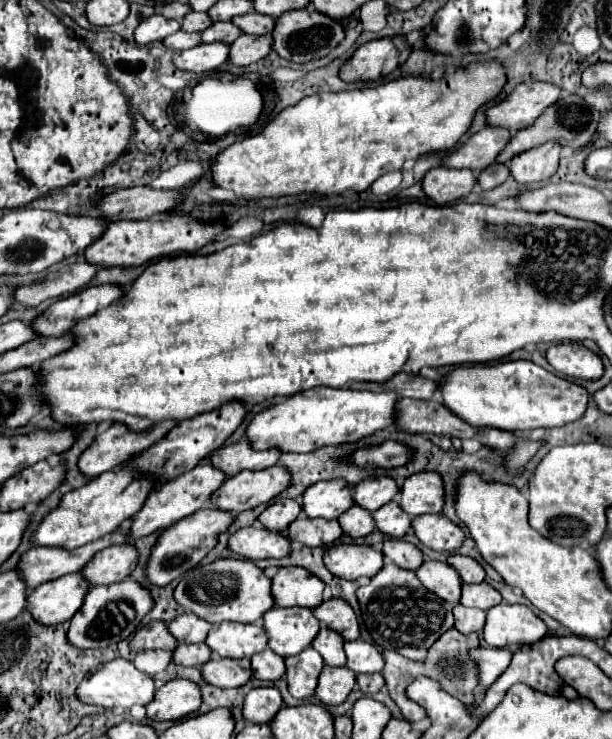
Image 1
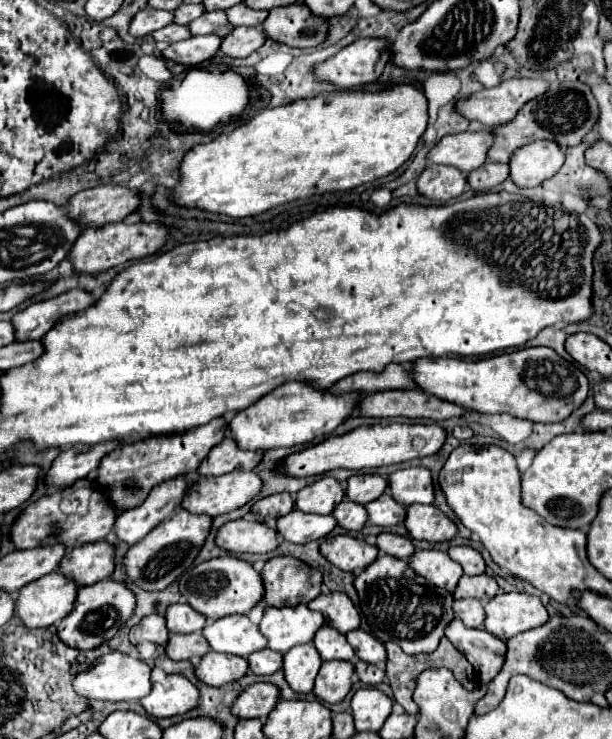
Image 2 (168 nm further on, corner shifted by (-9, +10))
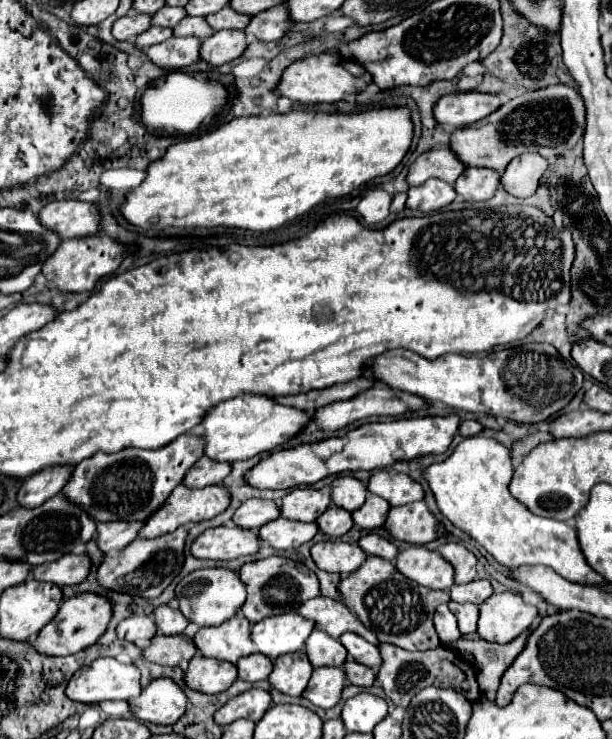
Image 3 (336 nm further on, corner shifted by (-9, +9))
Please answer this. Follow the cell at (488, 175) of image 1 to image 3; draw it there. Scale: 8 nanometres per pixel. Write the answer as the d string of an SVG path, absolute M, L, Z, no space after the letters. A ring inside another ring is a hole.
M467 168L455 182L457 194L467 202L485 202L489 200L497 186L501 184L501 174L489 168Z

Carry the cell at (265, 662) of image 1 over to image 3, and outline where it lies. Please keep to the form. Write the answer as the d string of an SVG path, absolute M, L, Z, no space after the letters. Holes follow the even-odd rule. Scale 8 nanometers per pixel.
M249 654L249 656L241 658L241 662L237 662L237 668L239 668L241 680L257 682L257 680L269 678L269 674L273 670L273 662L269 658L265 658L265 654Z

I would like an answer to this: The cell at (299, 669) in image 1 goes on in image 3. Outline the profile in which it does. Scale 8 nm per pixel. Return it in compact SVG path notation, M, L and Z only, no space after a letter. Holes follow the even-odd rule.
M293 652L283 654L281 658L275 658L273 672L269 674L269 682L273 688L277 688L283 694L289 696L301 696L303 690L309 684L313 666L305 658L305 652Z

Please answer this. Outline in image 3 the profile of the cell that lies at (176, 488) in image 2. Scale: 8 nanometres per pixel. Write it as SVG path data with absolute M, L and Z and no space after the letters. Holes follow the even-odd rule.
M101 522L97 524L97 544L105 554L113 554L133 542L145 522Z

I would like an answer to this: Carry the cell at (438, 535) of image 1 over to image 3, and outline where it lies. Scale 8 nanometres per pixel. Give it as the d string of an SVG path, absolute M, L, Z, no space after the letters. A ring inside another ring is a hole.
M413 502L389 510L385 528L397 540L411 544L427 544L445 534L445 526L429 512L425 502Z

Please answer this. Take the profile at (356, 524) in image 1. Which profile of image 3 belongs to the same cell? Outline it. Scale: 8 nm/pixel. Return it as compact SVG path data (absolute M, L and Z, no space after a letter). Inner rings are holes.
M331 504L331 506L329 506L329 510L327 510L327 512L323 512L323 514L321 514L321 518L317 518L315 522L317 522L319 530L323 530L325 534L335 536L335 538L339 538L339 536L347 534L347 532L353 528L351 512L341 510L341 508L339 508L339 506L335 506L335 504Z

